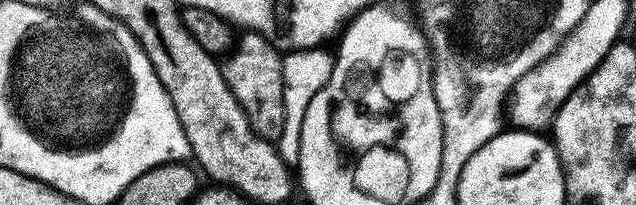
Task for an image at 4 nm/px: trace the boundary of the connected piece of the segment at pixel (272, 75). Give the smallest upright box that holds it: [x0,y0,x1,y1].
[221,33,285,141]

